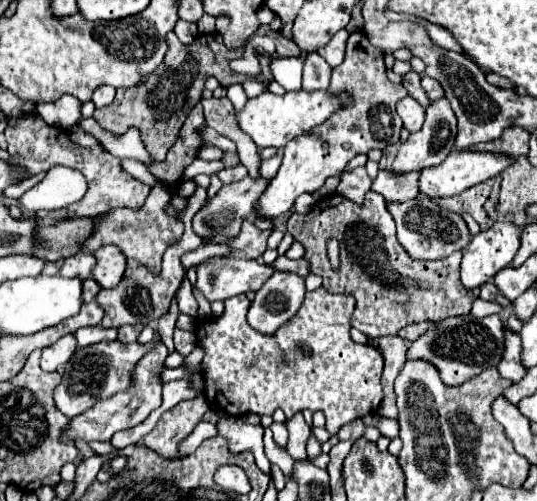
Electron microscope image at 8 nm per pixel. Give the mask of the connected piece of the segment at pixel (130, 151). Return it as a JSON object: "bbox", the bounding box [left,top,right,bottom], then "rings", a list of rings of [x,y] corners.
{"bbox":[78,119,151,166],"rings":[[[83,119],[78,124],[81,128],[85,128],[91,136],[95,136],[101,142],[101,146],[107,152],[111,152],[113,156],[117,156],[117,158],[135,158],[135,160],[141,160],[147,166],[151,164],[151,158],[149,158],[145,146],[141,142],[141,136],[139,136],[137,128],[131,127],[127,130],[127,134],[115,138],[115,136],[111,136],[110,132],[99,128],[95,119]]]}

